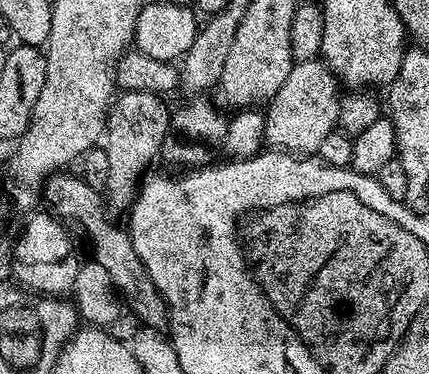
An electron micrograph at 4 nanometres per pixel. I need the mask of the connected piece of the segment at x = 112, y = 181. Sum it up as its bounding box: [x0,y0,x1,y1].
[103,91,171,209]

